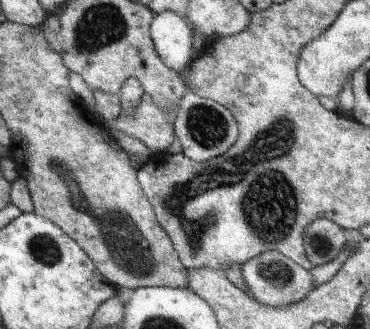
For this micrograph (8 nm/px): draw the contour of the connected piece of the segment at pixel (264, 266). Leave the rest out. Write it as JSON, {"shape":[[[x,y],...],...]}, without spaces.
{"shape":[[[269,250],[249,258],[241,265],[244,282],[248,285],[255,300],[269,308],[283,307],[300,302],[313,288],[313,279],[309,271],[297,265],[283,253]]]}

